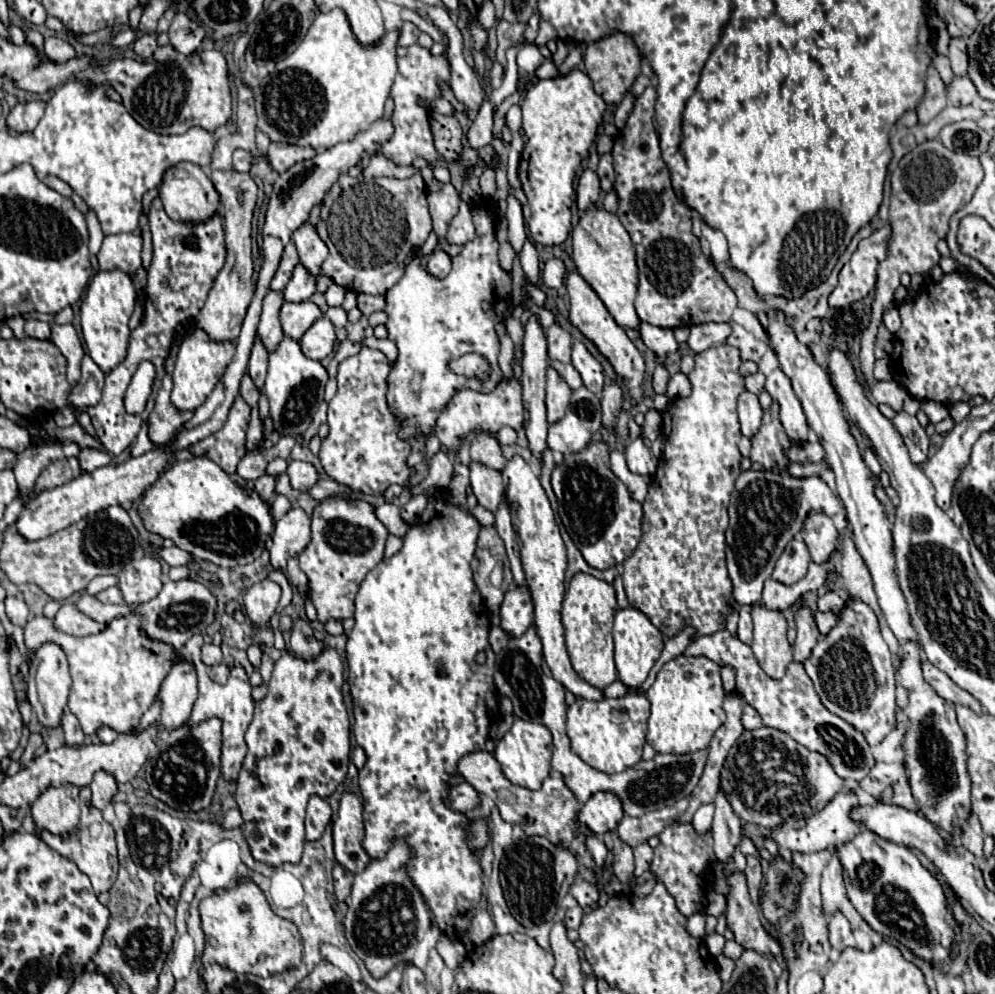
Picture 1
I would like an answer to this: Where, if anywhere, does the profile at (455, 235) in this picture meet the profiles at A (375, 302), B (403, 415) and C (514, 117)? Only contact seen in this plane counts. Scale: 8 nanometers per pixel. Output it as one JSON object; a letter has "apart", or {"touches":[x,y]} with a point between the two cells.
{"A":"apart","B":{"touches":[473,224]},"C":"apart"}

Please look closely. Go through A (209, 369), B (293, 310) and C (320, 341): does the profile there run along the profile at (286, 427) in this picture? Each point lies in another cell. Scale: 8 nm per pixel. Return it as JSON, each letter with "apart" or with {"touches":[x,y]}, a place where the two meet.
{"A":"apart","B":{"touches":[290,338]},"C":{"touches":[304,354]}}

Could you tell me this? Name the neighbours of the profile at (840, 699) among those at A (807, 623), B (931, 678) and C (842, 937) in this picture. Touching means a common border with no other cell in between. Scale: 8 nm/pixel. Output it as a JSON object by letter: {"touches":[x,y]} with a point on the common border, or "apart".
{"A":{"touches":[812,650]},"B":"apart","C":"apart"}

